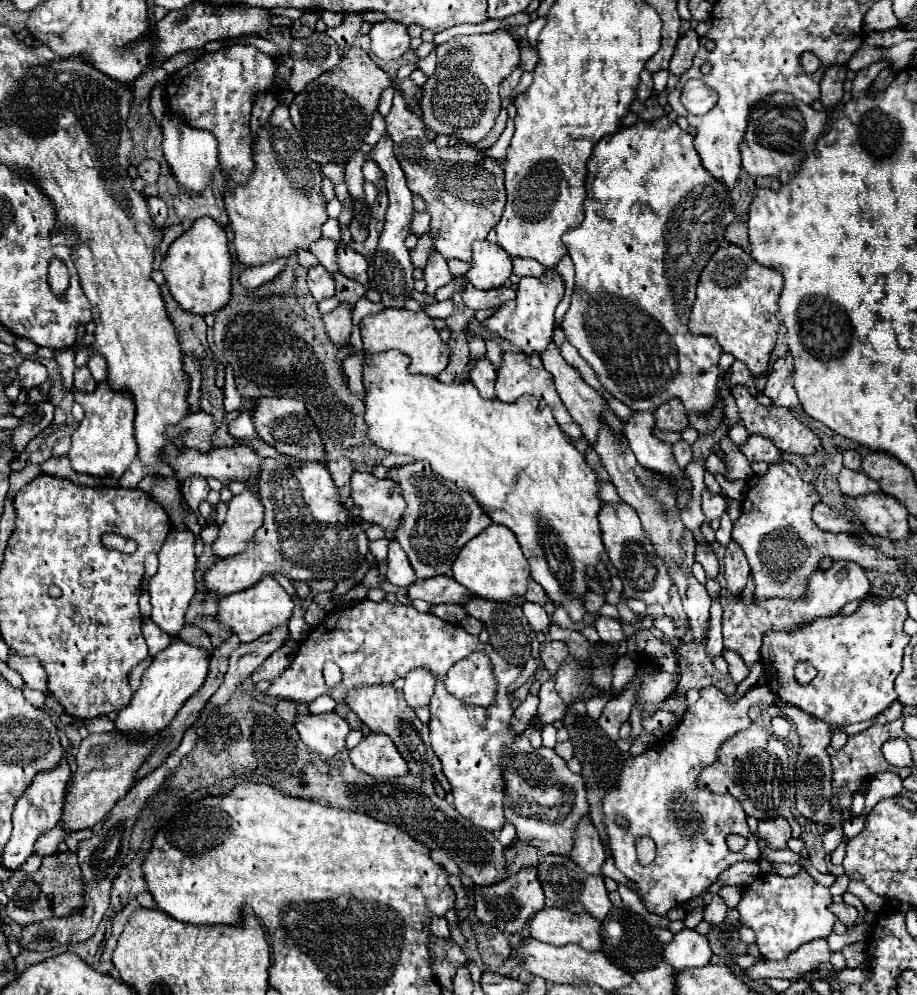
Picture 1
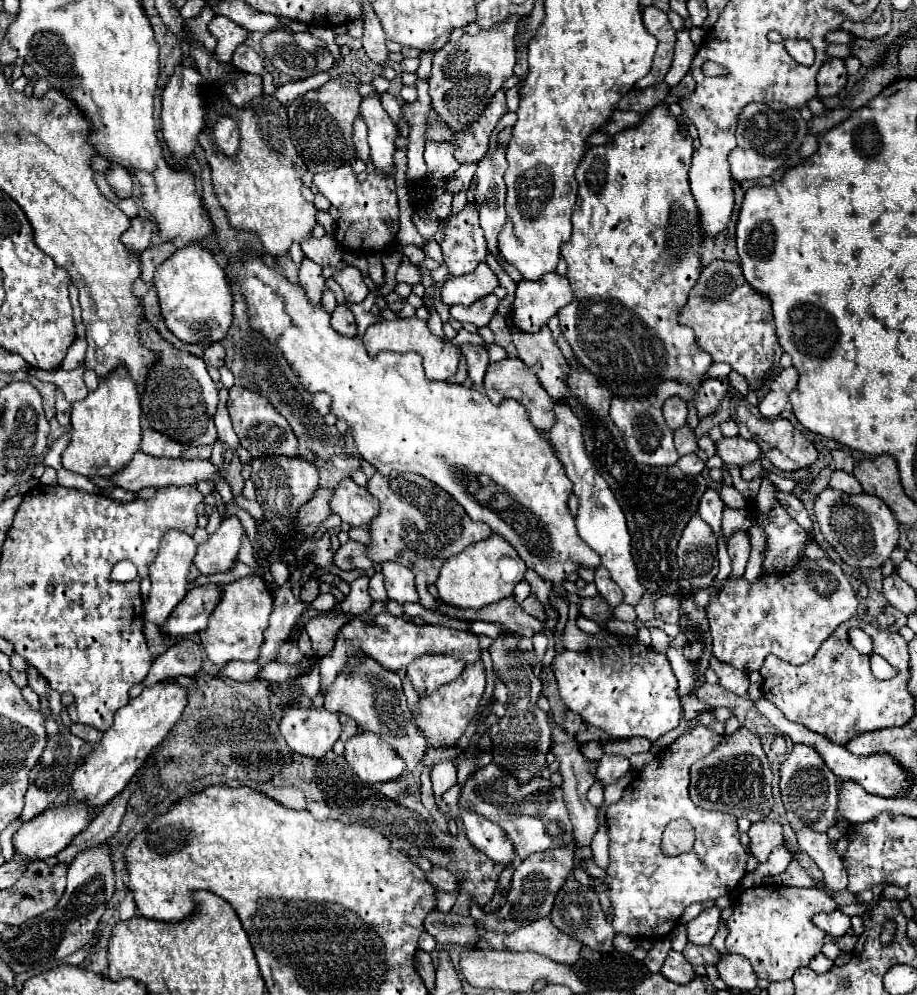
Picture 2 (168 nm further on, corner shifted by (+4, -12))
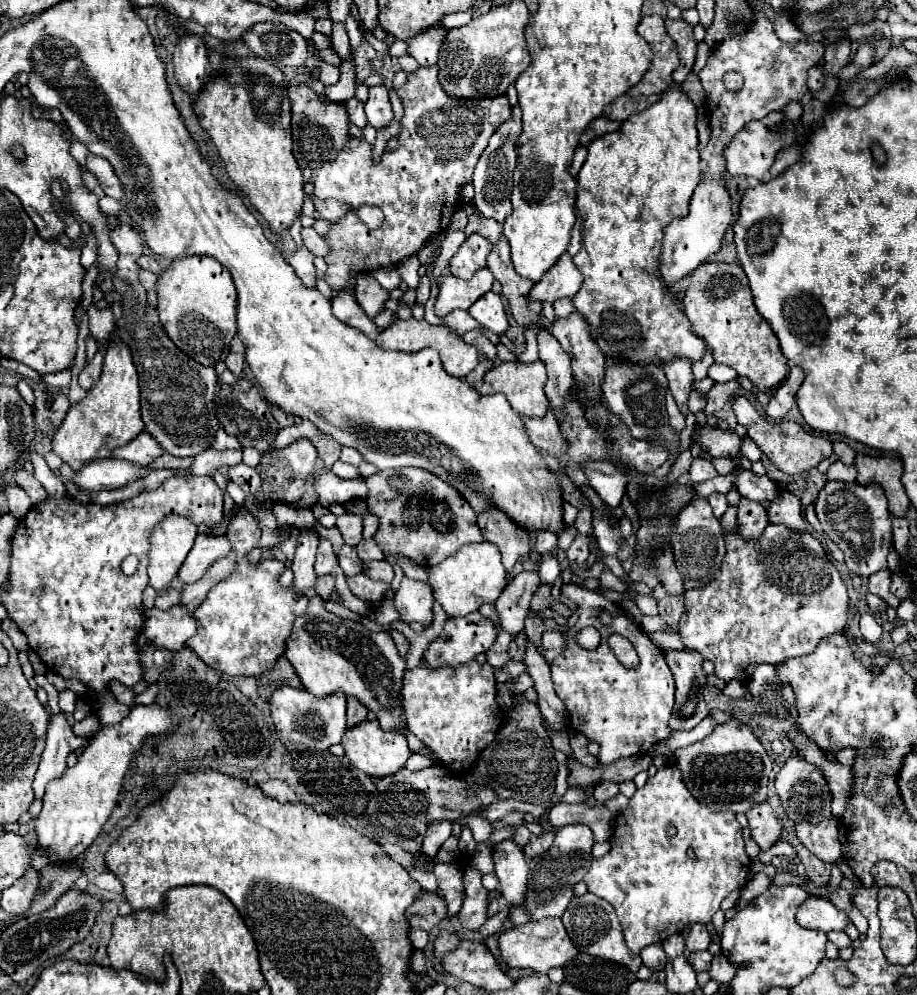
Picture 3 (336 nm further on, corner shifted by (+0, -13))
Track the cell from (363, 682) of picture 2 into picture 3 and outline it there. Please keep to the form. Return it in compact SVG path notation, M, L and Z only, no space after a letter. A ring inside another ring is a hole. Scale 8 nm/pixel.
M315 596L309 600L307 612L293 624L291 638L285 646L285 658L293 664L303 686L323 698L335 692L351 694L367 710L375 712L381 730L407 732L403 708L403 674L405 660L397 654L389 632L371 632L363 624L339 618L327 612Z

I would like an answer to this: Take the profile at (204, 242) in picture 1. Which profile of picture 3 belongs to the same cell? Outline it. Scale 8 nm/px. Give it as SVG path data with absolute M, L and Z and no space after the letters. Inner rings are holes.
M209 256L177 258L157 280L157 312L173 344L193 360L215 366L229 354L231 338L237 332L237 294L231 274Z

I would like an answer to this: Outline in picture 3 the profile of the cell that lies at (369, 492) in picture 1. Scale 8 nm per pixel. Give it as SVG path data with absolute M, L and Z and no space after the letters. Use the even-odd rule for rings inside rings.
M319 470L315 474L315 492L319 494L319 504L329 508L331 504L353 502L353 482L363 480L343 480L331 470Z

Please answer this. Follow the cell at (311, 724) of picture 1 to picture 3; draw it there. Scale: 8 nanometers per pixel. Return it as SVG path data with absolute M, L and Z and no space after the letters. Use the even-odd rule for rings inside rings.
M281 686L273 692L271 698L271 718L275 730L279 732L281 742L289 750L327 750L333 744L339 744L347 726L345 726L345 694L329 694L329 698L317 698L307 690L297 690Z

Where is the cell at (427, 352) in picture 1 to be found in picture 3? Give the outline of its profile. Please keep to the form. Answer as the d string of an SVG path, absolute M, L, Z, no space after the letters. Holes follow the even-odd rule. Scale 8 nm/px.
M407 318L407 320L395 320L389 328L381 330L375 338L375 344L383 350L399 350L399 352L419 352L423 348L435 348L441 356L441 364L445 368L447 374L463 378L469 370L473 370L477 366L479 354L473 346L465 344L459 336L453 336L445 326L431 326L427 320L415 320L415 318Z

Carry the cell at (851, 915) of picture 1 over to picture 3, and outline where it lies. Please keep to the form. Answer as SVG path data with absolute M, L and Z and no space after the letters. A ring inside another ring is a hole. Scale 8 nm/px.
M807 898L801 906L801 912L797 912L797 922L803 928L831 932L831 930L845 930L851 920L843 910L835 908L829 900Z

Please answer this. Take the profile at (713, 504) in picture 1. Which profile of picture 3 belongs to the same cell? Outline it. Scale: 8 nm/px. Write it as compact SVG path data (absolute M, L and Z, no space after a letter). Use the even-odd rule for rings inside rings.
M715 492L715 494L711 494L711 496L707 498L707 502L711 504L715 518L721 518L721 516L723 516L723 512L727 510L727 500L725 500L725 494Z

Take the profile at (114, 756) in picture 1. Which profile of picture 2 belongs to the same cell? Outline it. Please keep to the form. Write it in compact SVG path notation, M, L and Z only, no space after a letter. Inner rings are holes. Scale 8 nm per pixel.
M69 803L59 805L51 811L45 811L37 815L33 821L23 823L15 835L13 835L13 847L19 857L25 857L25 861L37 861L37 859L49 859L55 857L59 851L63 851L75 835L79 835L89 823L93 815L89 815L89 809L83 803Z

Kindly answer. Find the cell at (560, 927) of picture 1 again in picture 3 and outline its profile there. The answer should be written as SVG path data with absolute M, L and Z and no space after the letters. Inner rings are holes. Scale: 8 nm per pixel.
M541 918L541 920L527 922L523 926L513 926L511 930L501 932L499 950L501 950L503 962L509 968L529 968L539 974L547 974L551 968L565 966L577 956L577 948L573 946L559 918Z

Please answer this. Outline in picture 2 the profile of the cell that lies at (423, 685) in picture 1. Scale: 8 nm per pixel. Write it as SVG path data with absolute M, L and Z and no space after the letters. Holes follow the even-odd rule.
M437 655L437 657L421 657L413 661L413 665L407 665L407 675L413 681L413 687L419 695L429 695L437 691L443 683L453 681L461 675L465 665L449 655Z

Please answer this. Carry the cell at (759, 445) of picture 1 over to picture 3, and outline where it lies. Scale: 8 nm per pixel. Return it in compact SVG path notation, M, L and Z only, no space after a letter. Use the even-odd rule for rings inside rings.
M703 426L699 432L699 440L697 440L703 448L709 450L711 456L723 456L723 458L733 458L739 456L741 452L741 444L743 438L735 432L729 430L719 430L719 428L711 428L711 426Z

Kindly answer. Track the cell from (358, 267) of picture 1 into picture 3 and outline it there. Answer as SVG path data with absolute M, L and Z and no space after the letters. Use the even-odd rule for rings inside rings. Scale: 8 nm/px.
M359 274L355 298L357 298L357 304L363 308L363 312L369 318L375 318L385 308L385 300L389 296L387 296L387 290L383 290L371 274Z

